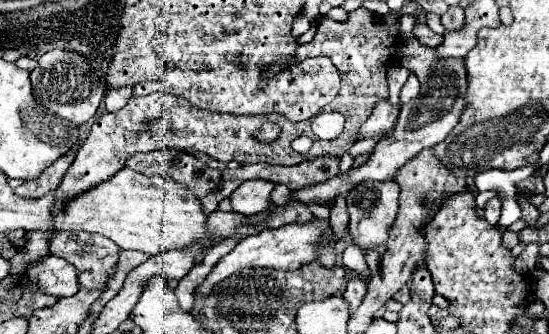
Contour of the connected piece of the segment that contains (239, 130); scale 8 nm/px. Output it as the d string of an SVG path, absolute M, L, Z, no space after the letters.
M164 91L150 93L144 97L132 97L120 111L102 115L94 125L86 139L86 143L78 149L74 163L64 173L60 185L54 191L54 207L52 215L64 211L64 205L86 193L88 189L108 181L116 175L130 155L136 151L156 151L156 149L182 149L182 151L202 151L218 161L236 161L240 165L250 163L268 163L268 165L296 165L304 161L302 155L294 153L290 143L296 135L312 135L310 123L284 125L280 139L272 143L258 143L252 133L256 133L262 125L262 119L236 119L230 113L212 113L206 109L196 109L184 97L168 95Z

